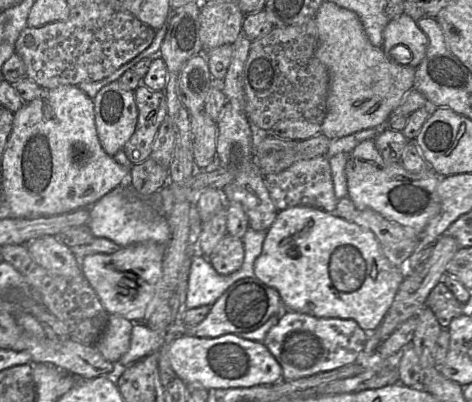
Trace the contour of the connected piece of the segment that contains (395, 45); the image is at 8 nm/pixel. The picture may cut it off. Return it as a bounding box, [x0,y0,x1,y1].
[383,14,428,68]

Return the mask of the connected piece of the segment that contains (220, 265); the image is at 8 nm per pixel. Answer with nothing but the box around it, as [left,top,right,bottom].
[208,234,244,275]

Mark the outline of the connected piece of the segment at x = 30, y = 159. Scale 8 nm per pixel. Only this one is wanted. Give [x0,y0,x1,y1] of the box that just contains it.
[1,85,130,219]

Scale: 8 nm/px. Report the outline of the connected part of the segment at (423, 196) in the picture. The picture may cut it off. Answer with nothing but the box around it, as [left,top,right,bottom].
[345,139,440,233]

